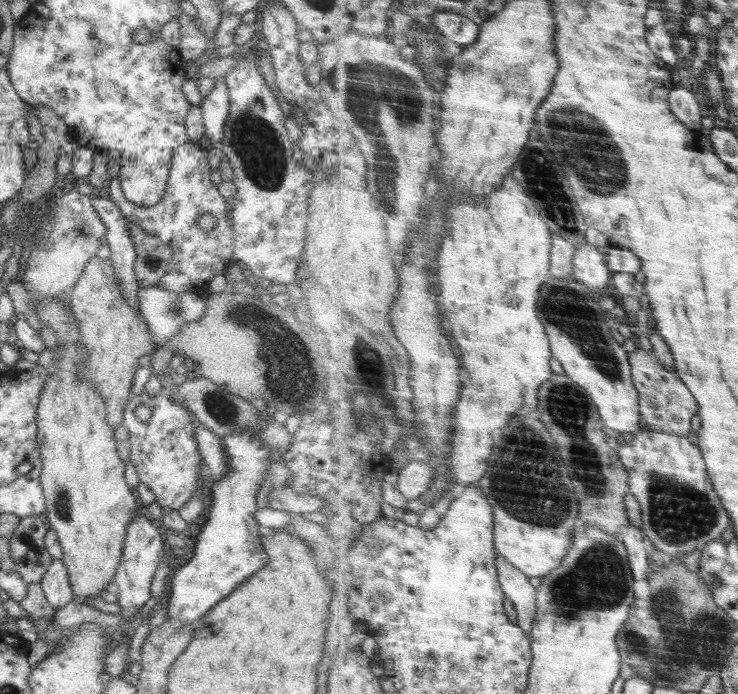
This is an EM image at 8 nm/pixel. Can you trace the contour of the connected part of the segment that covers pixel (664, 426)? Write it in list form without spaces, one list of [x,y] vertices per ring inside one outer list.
[[[637,348],[629,357],[633,364],[633,377],[641,393],[644,423],[650,425],[652,431],[688,436],[692,432],[692,418],[699,414],[701,408],[693,391],[680,379],[678,372],[672,373],[666,369],[666,363],[658,359],[655,351],[646,352]]]

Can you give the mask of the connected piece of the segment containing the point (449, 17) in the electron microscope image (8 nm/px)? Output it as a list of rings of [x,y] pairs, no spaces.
[[[440,11],[431,20],[446,37],[463,47],[474,44],[481,35],[481,25],[454,11]]]

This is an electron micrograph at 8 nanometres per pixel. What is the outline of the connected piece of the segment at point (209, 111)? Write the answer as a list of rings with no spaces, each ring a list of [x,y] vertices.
[[[220,78],[200,104],[206,128],[206,144],[222,142],[226,132],[225,118],[230,115],[229,92],[225,81]]]

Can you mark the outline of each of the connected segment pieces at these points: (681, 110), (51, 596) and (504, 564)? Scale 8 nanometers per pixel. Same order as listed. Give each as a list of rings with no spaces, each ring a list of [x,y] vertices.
[[[678,85],[670,93],[670,102],[674,114],[684,123],[688,128],[698,131],[703,130],[702,104],[698,102],[696,92],[688,90],[686,86]]]
[[[53,559],[40,583],[46,600],[55,610],[59,610],[73,600],[69,574],[61,560]]]
[[[499,552],[497,565],[503,589],[509,600],[513,600],[515,607],[518,609],[518,624],[532,637],[534,622],[537,621],[539,611],[537,603],[539,587],[533,586],[532,582],[530,582],[530,576],[511,562],[508,562],[508,559],[504,558]]]

